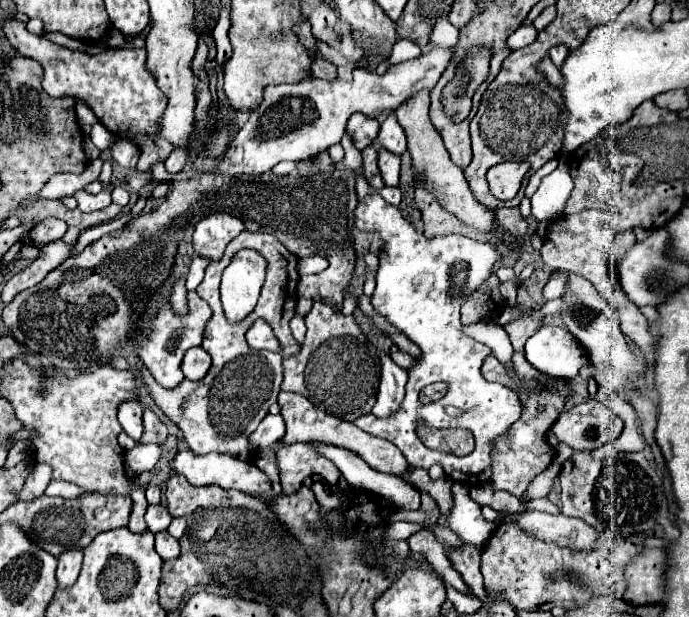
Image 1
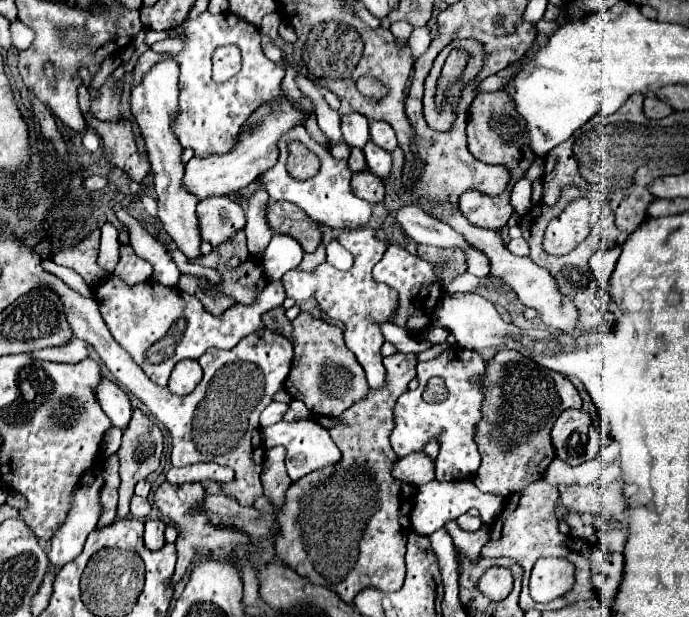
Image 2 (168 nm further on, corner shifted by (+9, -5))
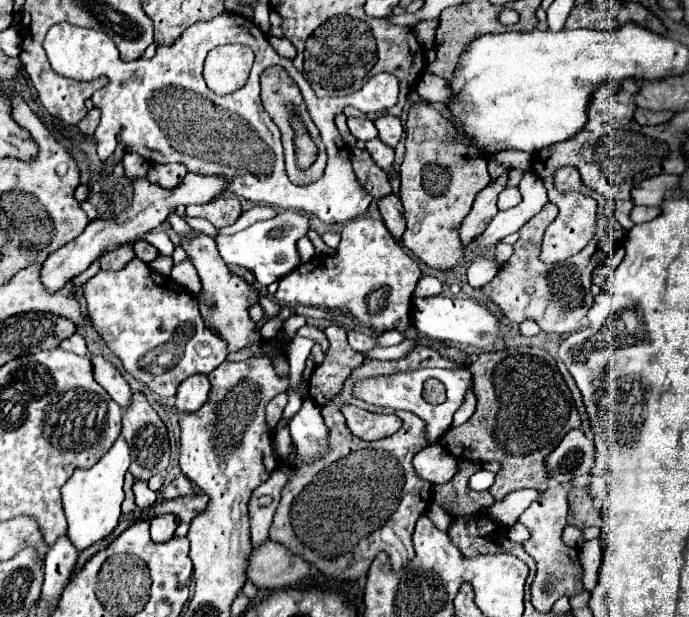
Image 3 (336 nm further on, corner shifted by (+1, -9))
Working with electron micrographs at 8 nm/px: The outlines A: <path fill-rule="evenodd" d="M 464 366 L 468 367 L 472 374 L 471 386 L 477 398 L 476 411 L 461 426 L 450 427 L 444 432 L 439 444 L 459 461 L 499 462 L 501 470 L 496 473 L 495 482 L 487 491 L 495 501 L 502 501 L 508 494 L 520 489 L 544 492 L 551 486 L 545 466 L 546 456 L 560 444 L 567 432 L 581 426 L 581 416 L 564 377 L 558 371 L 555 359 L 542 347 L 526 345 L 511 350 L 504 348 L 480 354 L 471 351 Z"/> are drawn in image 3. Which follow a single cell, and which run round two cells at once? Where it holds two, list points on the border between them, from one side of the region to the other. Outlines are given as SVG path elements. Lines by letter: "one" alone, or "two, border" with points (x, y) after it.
A: one

